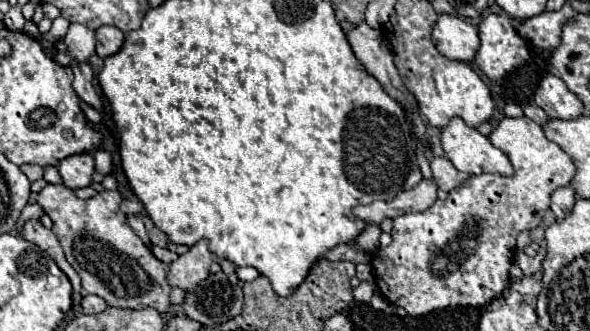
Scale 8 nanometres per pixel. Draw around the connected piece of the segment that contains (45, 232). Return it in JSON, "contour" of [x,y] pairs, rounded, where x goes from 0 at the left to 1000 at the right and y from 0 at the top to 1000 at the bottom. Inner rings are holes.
{"contour":[[[47,665],[47,671],[34,689],[34,707],[37,707],[41,725],[51,725],[51,731],[64,737],[71,755],[85,761],[85,773],[95,785],[95,798],[102,804],[102,816],[119,840],[122,870],[125,870],[125,894],[122,894],[122,900],[125,900],[125,937],[132,937],[132,931],[136,931],[136,906],[139,906],[139,894],[136,894],[136,834],[132,834],[132,828],[125,822],[125,810],[112,792],[108,761],[105,761],[105,749],[102,749],[102,731],[98,731],[98,719],[88,707],[88,695],[75,689],[68,665]]]}

